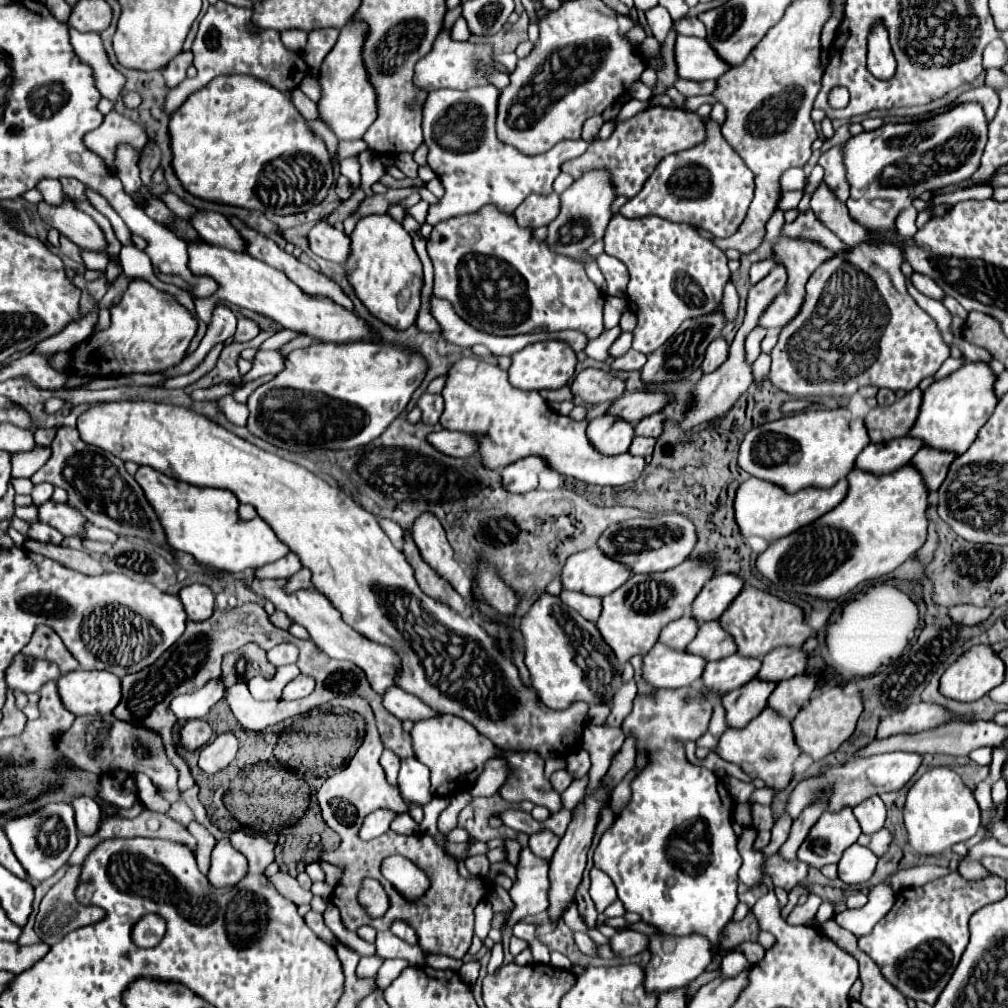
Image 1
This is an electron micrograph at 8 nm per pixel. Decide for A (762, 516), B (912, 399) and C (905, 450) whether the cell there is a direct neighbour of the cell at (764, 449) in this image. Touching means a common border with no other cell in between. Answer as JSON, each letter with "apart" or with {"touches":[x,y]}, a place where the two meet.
{"A":{"touches":[797,490]},"B":{"touches":[866,430]},"C":{"touches":[858,454]}}

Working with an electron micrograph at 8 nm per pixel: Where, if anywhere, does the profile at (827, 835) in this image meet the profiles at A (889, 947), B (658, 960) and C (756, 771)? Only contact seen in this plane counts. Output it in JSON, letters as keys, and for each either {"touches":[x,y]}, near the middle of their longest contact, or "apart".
{"A":"apart","B":"apart","C":"apart"}

